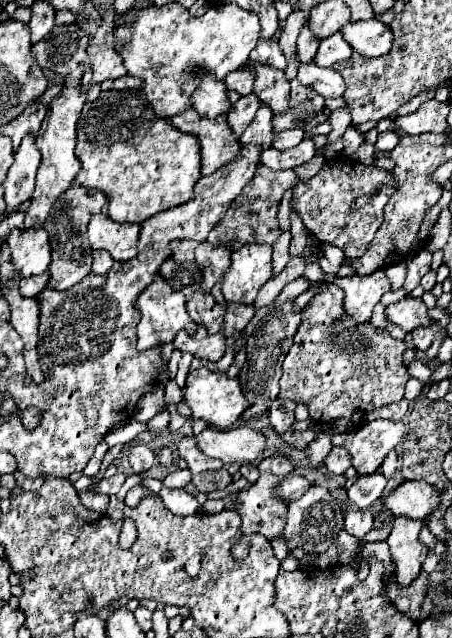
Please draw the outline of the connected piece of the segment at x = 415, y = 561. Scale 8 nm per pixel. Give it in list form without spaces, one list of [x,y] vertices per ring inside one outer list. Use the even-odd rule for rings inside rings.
[[[399,516],[395,518],[393,530],[387,538],[399,588],[407,588],[419,576],[421,564],[427,556],[429,548],[417,540],[421,526],[419,520],[403,520],[403,516]]]

